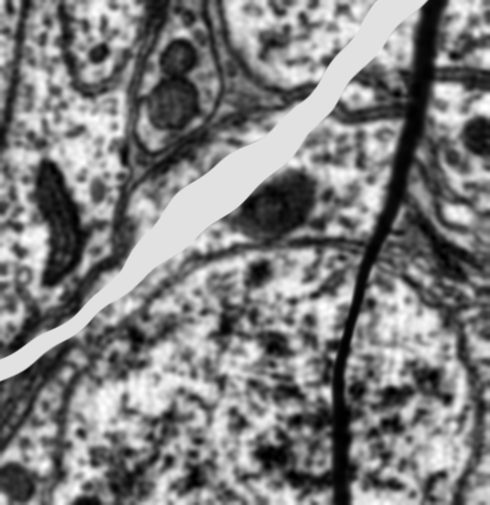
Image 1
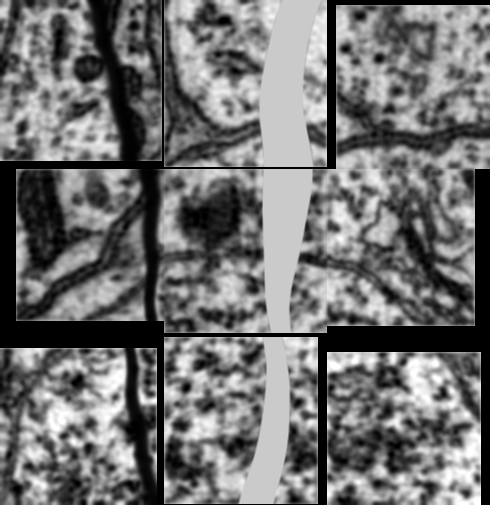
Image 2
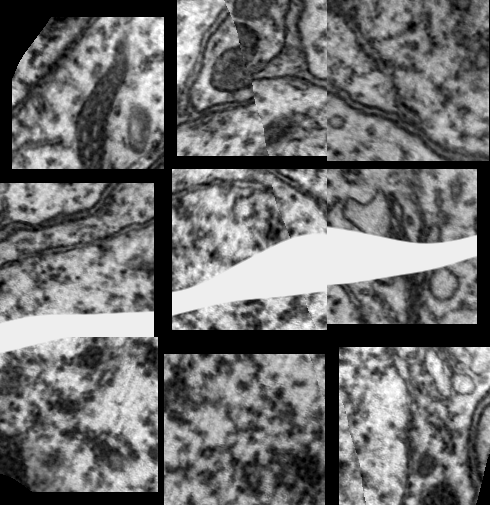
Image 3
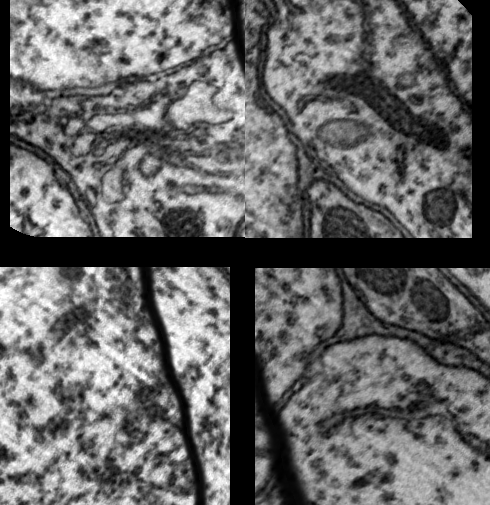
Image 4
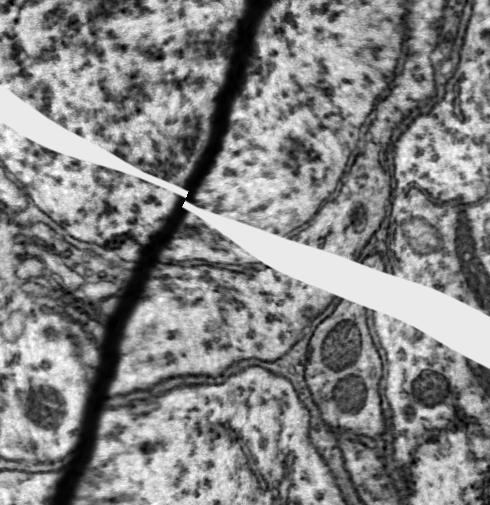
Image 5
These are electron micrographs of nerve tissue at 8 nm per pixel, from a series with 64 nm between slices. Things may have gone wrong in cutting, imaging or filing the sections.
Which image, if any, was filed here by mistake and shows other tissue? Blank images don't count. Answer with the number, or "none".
none

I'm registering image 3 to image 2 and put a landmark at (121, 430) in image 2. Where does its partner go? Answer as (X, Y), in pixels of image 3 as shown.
(81, 350)

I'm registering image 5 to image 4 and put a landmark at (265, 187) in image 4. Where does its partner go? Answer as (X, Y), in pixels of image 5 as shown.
(344, 232)

